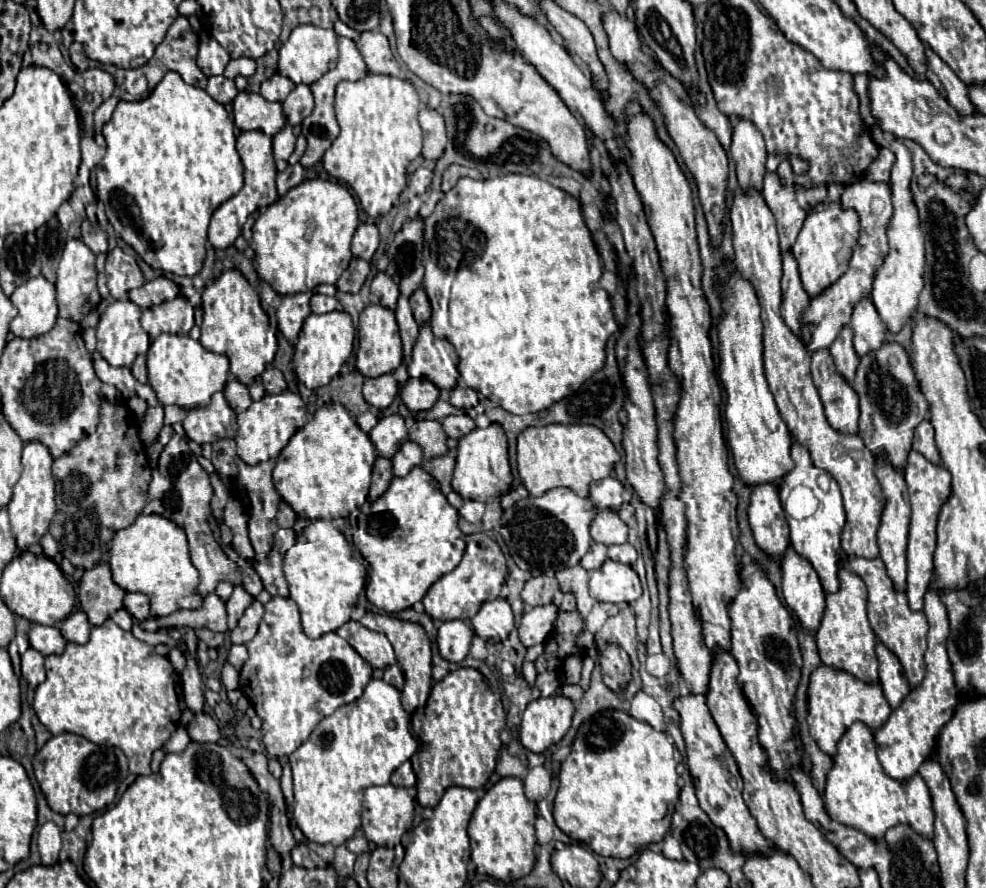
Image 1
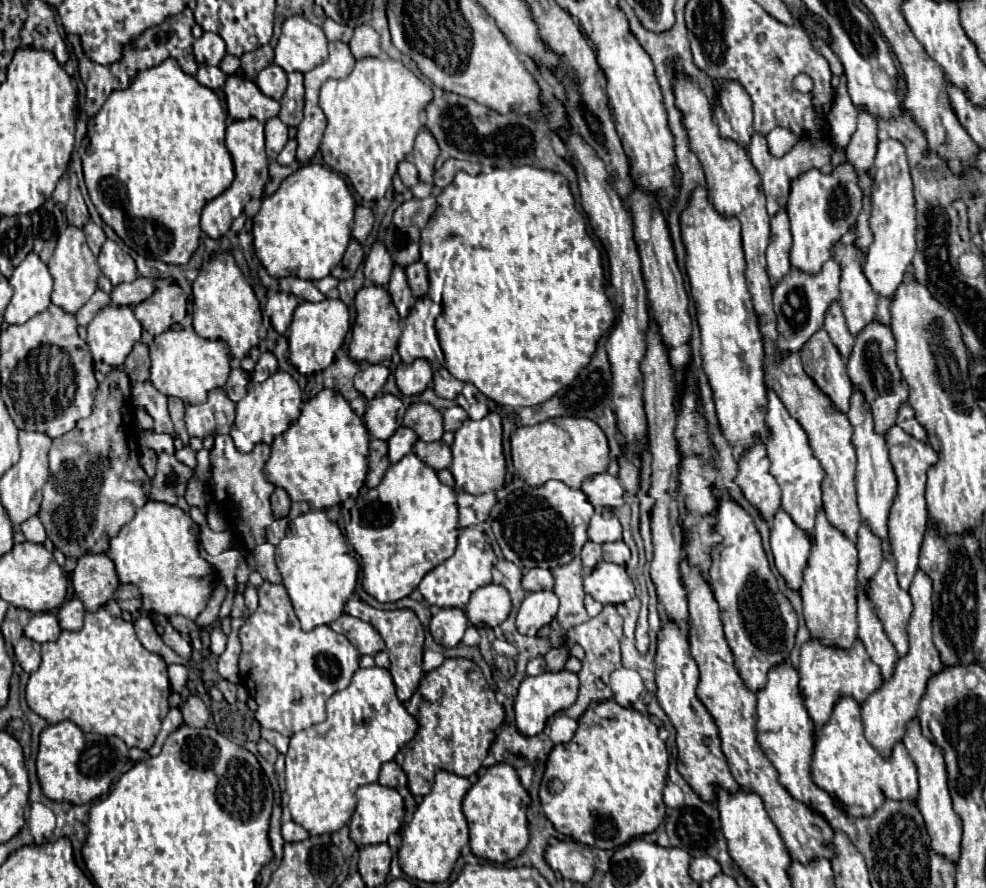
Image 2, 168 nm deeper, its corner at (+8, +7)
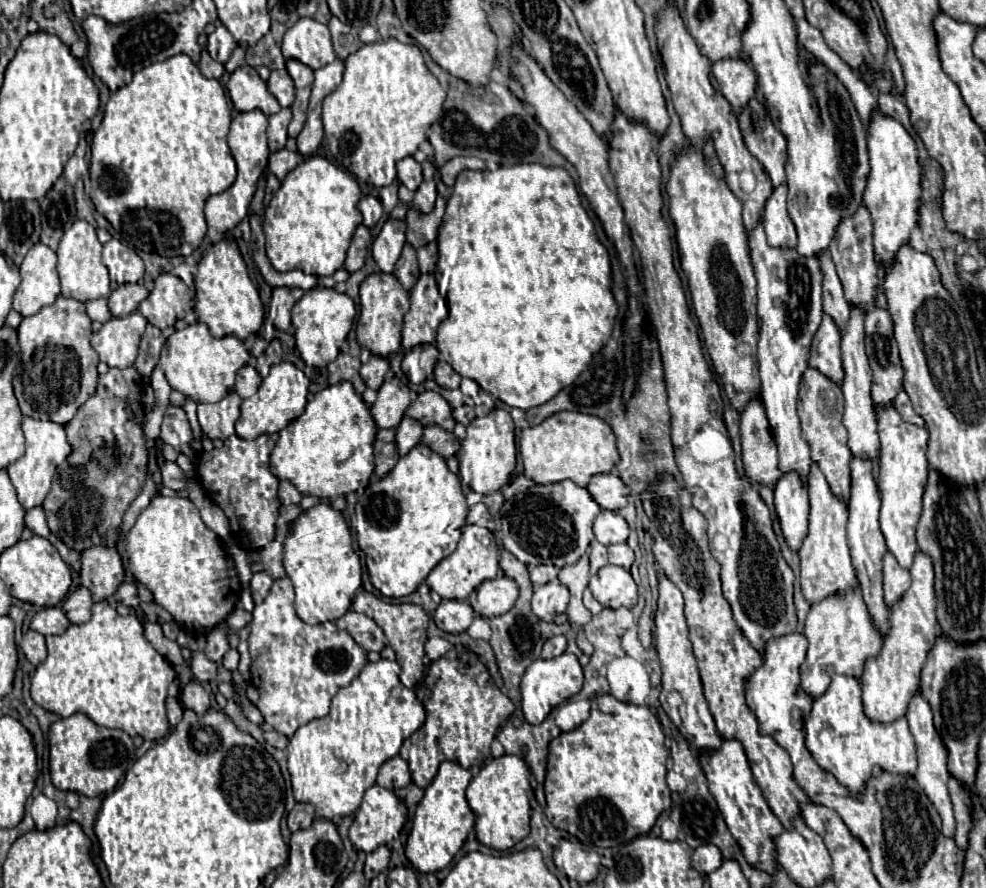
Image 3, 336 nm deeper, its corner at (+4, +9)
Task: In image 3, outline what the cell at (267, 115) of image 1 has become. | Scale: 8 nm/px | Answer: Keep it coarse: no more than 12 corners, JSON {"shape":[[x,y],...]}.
{"shape":[[240,65],[228,81],[238,111],[280,111],[266,81],[250,65]]}

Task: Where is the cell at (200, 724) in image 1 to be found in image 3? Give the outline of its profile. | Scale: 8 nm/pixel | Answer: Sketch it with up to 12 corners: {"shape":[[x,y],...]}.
{"shape":[[198,681],[184,685],[180,703],[204,715],[210,709],[210,695]]}

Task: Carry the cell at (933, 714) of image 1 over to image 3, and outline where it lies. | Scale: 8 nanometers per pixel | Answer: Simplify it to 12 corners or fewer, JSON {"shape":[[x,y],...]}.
{"shape":[[932,559],[910,589],[860,677],[864,713],[892,723],[920,689],[938,637]]}

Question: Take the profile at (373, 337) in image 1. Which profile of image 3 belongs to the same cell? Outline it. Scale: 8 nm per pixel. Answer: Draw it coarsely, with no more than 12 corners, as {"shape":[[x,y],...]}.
{"shape":[[392,273],[360,285],[356,339],[374,355],[400,349],[408,291]]}

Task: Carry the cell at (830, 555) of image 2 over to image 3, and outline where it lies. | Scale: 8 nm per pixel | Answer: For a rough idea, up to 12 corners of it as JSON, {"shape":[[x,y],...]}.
{"shape":[[816,463],[808,473],[802,593],[818,603],[856,581],[848,507]]}

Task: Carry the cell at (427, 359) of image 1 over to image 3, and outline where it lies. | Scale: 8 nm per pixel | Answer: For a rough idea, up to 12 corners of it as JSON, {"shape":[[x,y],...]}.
{"shape":[[420,275],[404,315],[402,347],[434,343],[448,317],[434,275]]}

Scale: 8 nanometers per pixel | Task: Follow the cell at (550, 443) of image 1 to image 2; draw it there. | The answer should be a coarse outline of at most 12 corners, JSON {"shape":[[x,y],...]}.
{"shape":[[586,417],[518,427],[514,469],[530,487],[580,489],[608,467]]}

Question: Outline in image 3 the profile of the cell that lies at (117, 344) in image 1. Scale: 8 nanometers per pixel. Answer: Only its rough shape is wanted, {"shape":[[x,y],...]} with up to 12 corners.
{"shape":[[112,317],[92,337],[108,367],[134,365],[146,319]]}

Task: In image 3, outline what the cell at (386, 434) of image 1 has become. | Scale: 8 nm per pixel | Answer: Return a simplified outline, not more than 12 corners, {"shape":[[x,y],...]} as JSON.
{"shape":[[388,375],[370,413],[378,427],[394,429],[412,395]]}

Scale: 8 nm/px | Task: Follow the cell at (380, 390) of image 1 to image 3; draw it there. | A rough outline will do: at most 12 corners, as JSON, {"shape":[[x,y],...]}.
{"shape":[[372,355],[362,365],[362,381],[380,389],[390,365],[386,357]]}

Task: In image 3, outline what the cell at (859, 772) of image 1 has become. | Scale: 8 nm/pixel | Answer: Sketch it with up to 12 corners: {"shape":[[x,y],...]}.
{"shape":[[856,677],[814,699],[806,749],[854,793],[916,771],[906,717],[870,721]]}

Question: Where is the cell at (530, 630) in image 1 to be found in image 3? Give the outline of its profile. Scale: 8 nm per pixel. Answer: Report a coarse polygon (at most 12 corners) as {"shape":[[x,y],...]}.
{"shape":[[558,579],[540,585],[532,611],[554,621],[568,607],[568,587]]}

